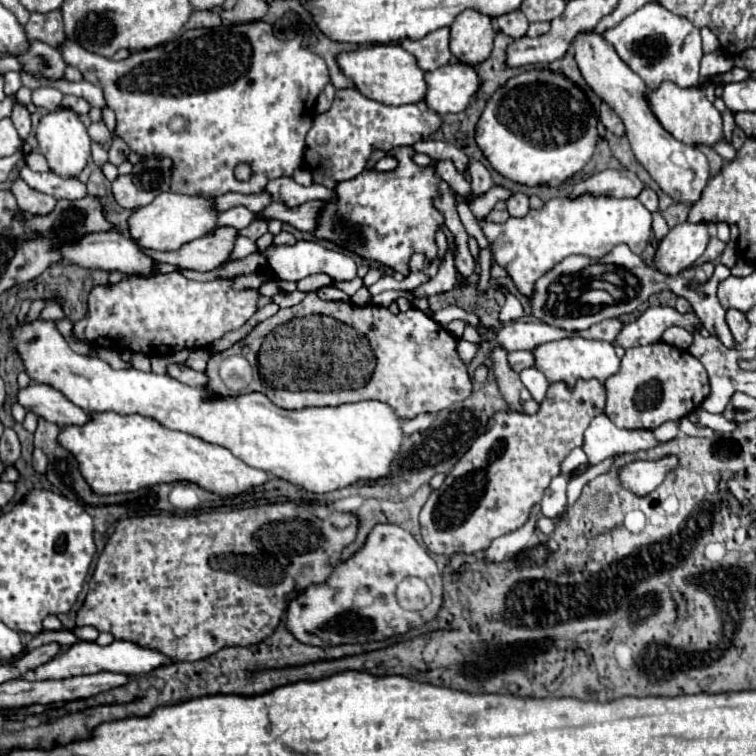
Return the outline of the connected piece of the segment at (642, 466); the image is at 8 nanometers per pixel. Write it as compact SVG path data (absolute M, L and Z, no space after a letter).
M664 455L654 461L630 461L618 469L618 479L622 487L636 495L648 495L654 491L670 471L678 469L680 461L676 455Z

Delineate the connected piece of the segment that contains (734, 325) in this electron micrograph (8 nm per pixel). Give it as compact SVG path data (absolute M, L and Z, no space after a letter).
M730 309L730 311L726 313L726 321L728 321L728 325L730 325L730 331L732 331L736 343L742 343L742 341L746 339L748 329L750 329L750 323L748 323L746 315L744 315L742 311Z

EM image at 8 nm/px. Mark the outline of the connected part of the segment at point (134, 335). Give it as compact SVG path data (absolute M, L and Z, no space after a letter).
M164 273L154 277L124 277L114 287L98 287L88 297L88 315L74 323L72 335L74 339L88 341L98 347L114 349L114 351L132 351L144 353L148 357L170 355L182 349L210 349L212 341L220 339L224 333L240 329L254 313L258 291L236 291L232 289L232 279L214 279L210 283L190 281L180 273Z

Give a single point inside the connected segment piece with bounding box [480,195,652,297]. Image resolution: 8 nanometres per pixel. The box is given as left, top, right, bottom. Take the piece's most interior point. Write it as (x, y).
(591, 226)

